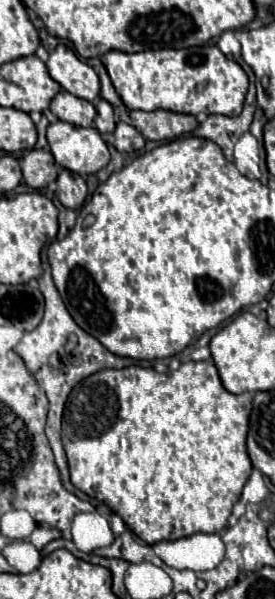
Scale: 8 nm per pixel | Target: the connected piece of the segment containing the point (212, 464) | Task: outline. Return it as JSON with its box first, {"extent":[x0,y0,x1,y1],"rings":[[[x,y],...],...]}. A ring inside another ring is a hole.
{"extent":[63,360,253,544],"rings":[[[213,360],[183,362],[177,370],[167,372],[167,374],[161,374],[153,368],[141,368],[141,366],[127,366],[123,370],[115,370],[115,368],[99,370],[97,374],[85,378],[77,388],[73,388],[69,402],[65,406],[65,412],[63,412],[63,446],[67,452],[67,460],[69,460],[71,482],[75,488],[85,492],[87,496],[97,498],[99,502],[107,504],[117,516],[121,516],[121,520],[133,530],[133,534],[137,534],[147,544],[157,544],[163,540],[179,540],[197,532],[221,532],[221,528],[227,526],[233,504],[239,500],[241,490],[251,474],[251,460],[245,448],[251,400],[253,396],[249,392],[231,394],[223,388]]]}

